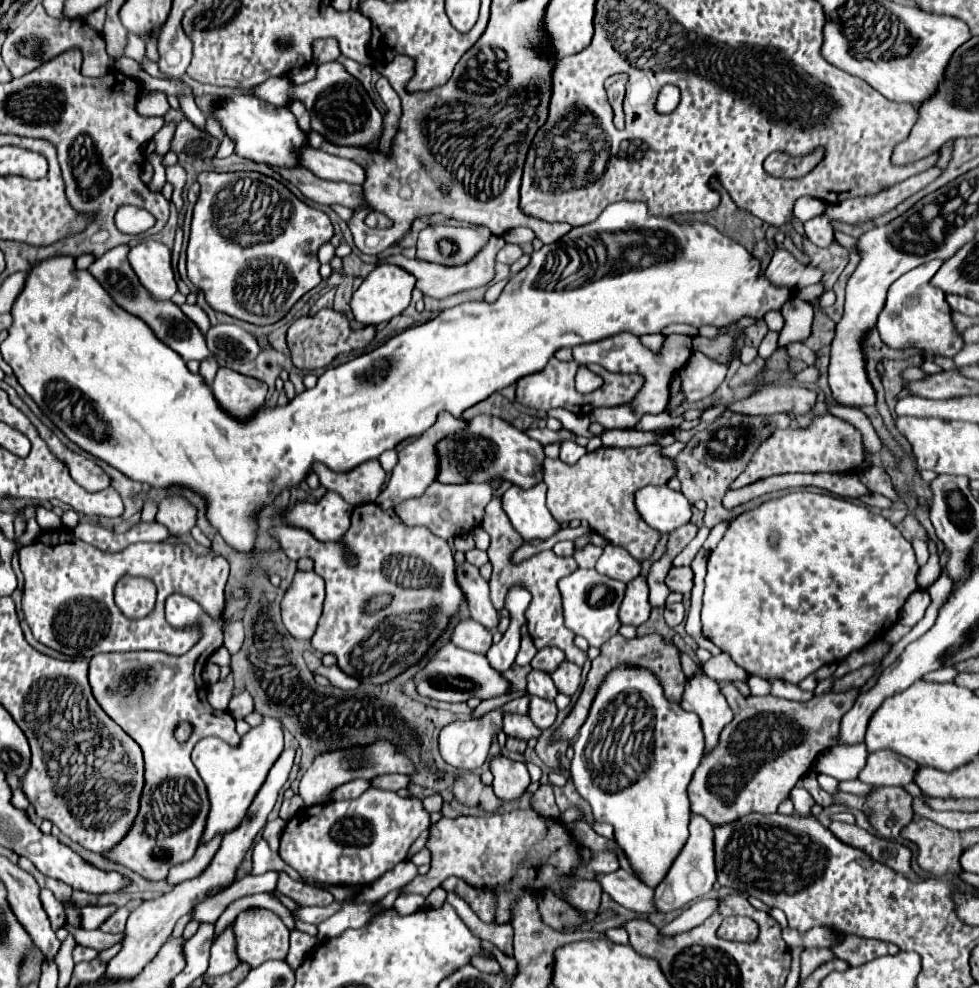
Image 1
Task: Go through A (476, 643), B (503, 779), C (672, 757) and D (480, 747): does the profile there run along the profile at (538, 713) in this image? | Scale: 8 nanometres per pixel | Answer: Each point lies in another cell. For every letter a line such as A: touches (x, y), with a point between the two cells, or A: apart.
A: apart
B: apart
C: apart
D: touches (528, 704)

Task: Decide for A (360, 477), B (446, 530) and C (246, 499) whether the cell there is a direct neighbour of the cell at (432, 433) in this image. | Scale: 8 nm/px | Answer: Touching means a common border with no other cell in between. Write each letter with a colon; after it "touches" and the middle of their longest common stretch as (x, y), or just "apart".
A: touches (378, 495)
B: touches (416, 497)
C: touches (436, 418)

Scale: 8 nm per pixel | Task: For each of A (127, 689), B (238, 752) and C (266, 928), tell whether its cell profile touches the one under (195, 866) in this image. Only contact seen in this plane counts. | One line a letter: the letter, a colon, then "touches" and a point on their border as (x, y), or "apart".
A: touches (183, 861)
B: touches (211, 840)
C: apart

